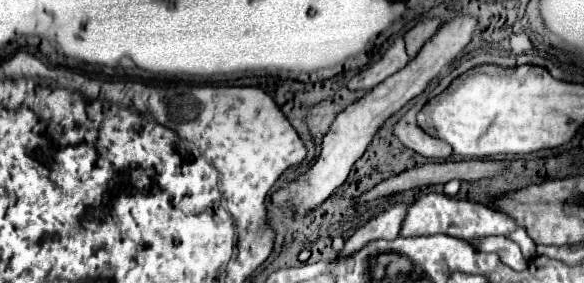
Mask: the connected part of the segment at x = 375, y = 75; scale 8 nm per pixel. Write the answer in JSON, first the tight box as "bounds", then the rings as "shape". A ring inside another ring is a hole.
{"bounds":[349,37,409,89],"shape":[[[397,37],[397,41],[385,51],[385,55],[377,63],[363,69],[359,75],[355,75],[349,81],[349,89],[373,89],[387,77],[401,71],[407,63],[409,63],[409,55],[405,53],[403,37]]]}

